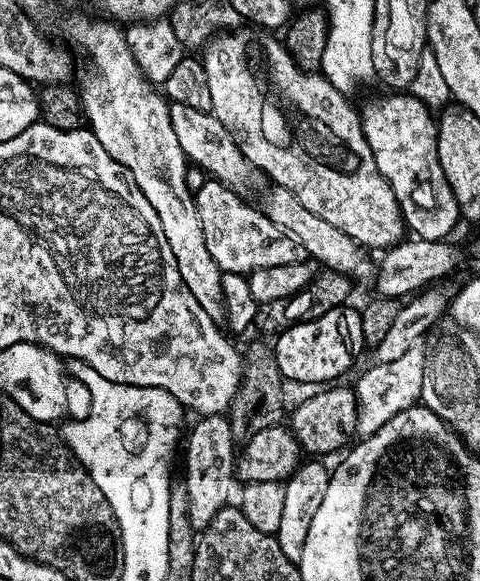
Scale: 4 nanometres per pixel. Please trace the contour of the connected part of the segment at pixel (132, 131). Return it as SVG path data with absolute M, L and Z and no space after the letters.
M97 17L91 22L86 18L70 18L66 22L67 36L90 53L90 66L94 69L80 87L85 121L96 140L100 140L104 152L130 171L140 192L144 192L148 204L152 204L156 216L160 216L164 240L168 240L168 248L172 248L172 256L176 256L180 280L184 280L188 292L196 296L204 312L216 320L221 319L223 271L219 270L216 260L212 260L208 244L204 244L198 209L186 183L188 159L180 148L180 140L176 140L167 99L138 69L123 27L113 20Z

